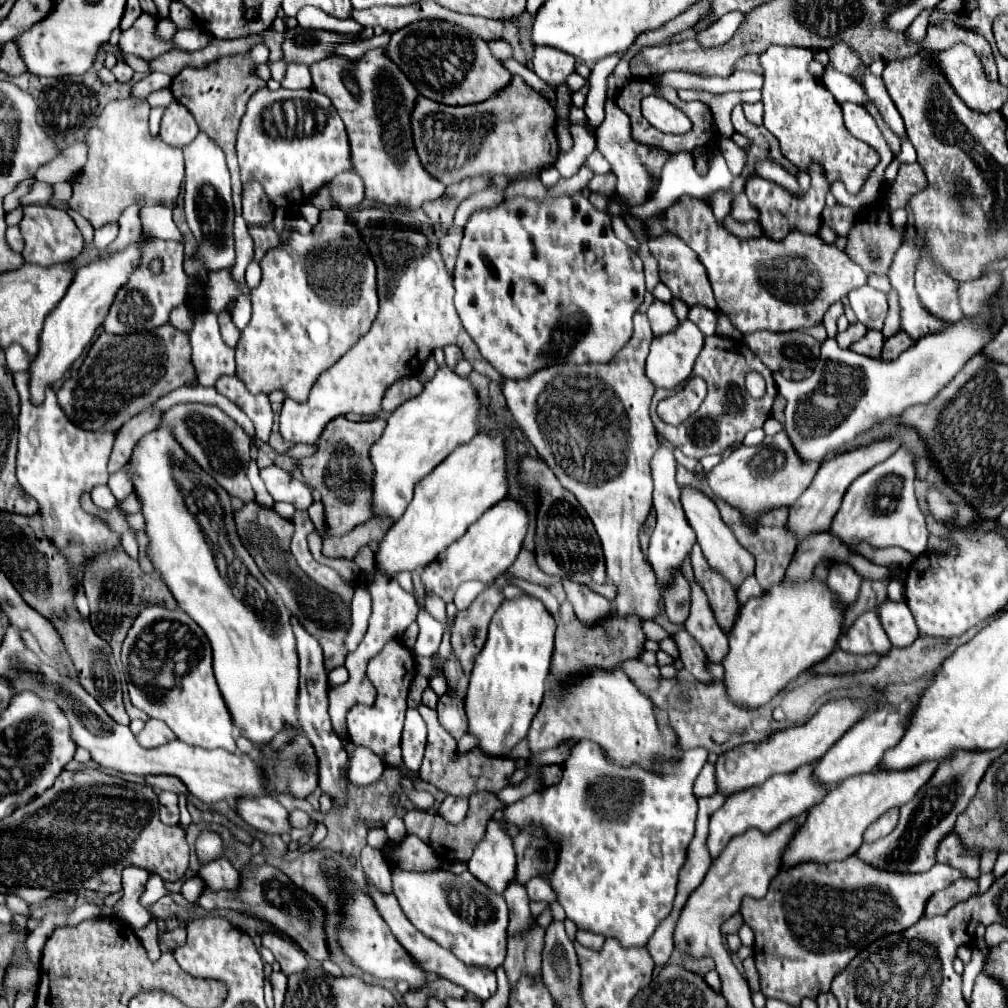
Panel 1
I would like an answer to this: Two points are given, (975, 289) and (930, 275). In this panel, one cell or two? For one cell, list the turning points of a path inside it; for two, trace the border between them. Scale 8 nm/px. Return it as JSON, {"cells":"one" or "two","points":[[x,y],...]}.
{"cells":"two","points":[[958,281],[956,293],[958,296],[959,306],[961,307],[964,316]]}

